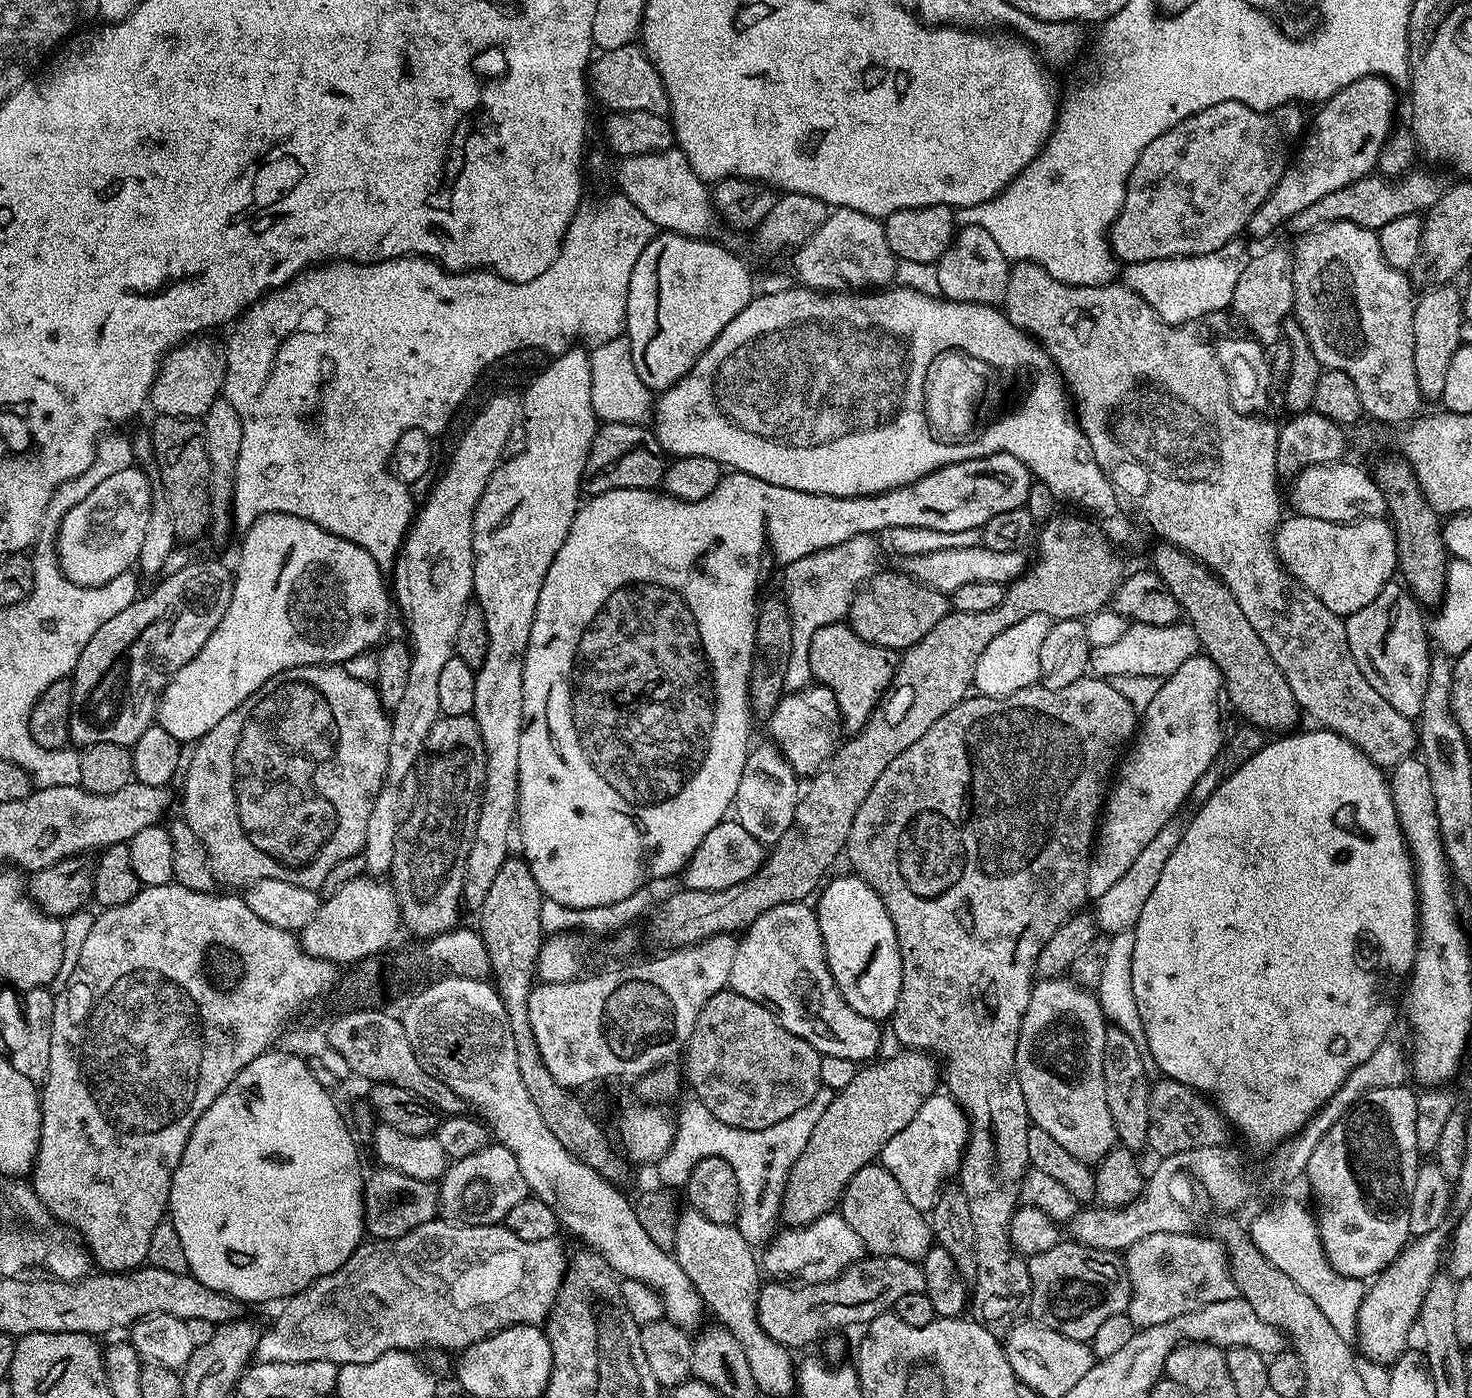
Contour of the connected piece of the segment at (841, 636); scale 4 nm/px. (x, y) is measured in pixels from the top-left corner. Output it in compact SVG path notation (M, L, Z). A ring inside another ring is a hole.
M847 623L822 626L810 642L810 670L813 681L829 688L837 700L840 723L849 733L863 728L870 714L879 706L881 698L892 684L896 672L897 649L874 646L862 638Z

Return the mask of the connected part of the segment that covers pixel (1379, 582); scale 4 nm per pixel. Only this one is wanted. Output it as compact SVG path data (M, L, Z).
M1292 514L1292 517L1281 519L1280 527L1276 530L1274 537L1274 543L1276 546L1276 554L1280 557L1281 564L1287 568L1293 580L1298 581L1300 585L1304 587L1307 592L1314 593L1319 600L1323 602L1335 616L1341 618L1347 618L1353 616L1358 610L1362 610L1362 606L1370 606L1370 602L1374 602L1374 598L1378 598L1378 594L1384 591L1386 585L1389 583L1388 580L1398 568L1398 545L1396 542L1396 534L1393 525L1384 518L1365 518L1363 520L1357 520L1351 524L1339 524L1338 522L1330 522L1329 520L1323 520L1322 518L1310 518L1309 516L1301 516L1299 514Z

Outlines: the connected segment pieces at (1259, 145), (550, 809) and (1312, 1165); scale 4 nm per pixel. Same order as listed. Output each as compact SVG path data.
M1218 102L1218 106L1210 106L1190 118L1178 122L1178 126L1174 126L1166 134L1154 138L1154 142L1150 142L1150 146L1146 146L1146 150L1142 150L1131 176L1128 177L1124 205L1110 229L1112 255L1125 265L1146 262L1147 260L1165 260L1175 256L1197 256L1218 250L1229 240L1239 237L1241 235L1239 232L1243 233L1247 229L1249 218L1260 209L1262 202L1273 192L1288 168L1290 163L1288 151L1291 150L1292 143L1295 142L1296 135L1299 134L1300 127L1304 124L1304 116L1296 108L1299 107L1295 103L1291 103L1273 108L1271 112L1259 112L1246 107L1242 102Z
M995 452L982 458L963 460L957 464L948 464L944 468L934 470L926 474L920 480L907 484L901 488L895 488L889 492L880 492L876 496L823 496L822 494L810 494L802 490L790 490L786 486L774 486L770 482L762 482L762 478L754 478L745 472L729 471L721 475L718 486L706 498L698 502L686 502L675 500L670 495L661 494L651 488L627 488L626 490L610 490L597 496L585 499L580 507L576 509L576 517L570 526L570 534L566 534L566 542L562 542L562 550L554 554L554 562L550 562L550 570L546 570L546 582L542 586L542 594L538 594L538 606L534 614L534 626L530 630L530 642L524 659L524 681L522 682L522 714L524 715L524 729L520 732L518 742L518 774L520 775L520 803L518 805L518 840L524 843L523 859L528 861L530 870L538 882L541 893L547 899L558 902L562 906L571 908L595 908L597 910L610 906L614 902L622 902L622 898L630 898L640 888L651 885L651 880L660 880L663 876L672 876L683 873L688 865L688 859L702 846L702 838L714 830L729 815L738 794L738 782L742 782L742 770L746 766L746 758L750 751L748 739L752 736L752 702L748 698L748 683L752 677L752 660L756 657L756 613L758 611L758 597L760 592L760 563L764 560L764 551L768 544L776 556L785 556L785 561L805 558L808 554L828 547L838 546L846 539L854 538L855 535L873 535L887 533L894 528L926 528L935 532L970 532L983 529L994 514L1002 514L1005 510L1023 508L1028 502L1028 490L1034 483L1030 475L1030 468L1025 461L1011 456L1008 452Z
M1408 1086L1375 1088L1374 1090L1370 1090L1353 1104L1347 1114L1342 1118L1338 1118L1338 1122L1334 1122L1334 1126L1330 1126L1330 1130L1326 1130L1322 1142L1318 1142L1318 1146L1314 1146L1314 1154L1310 1154L1306 1181L1308 1180L1313 1194L1316 1195L1317 1202L1320 1203L1320 1216L1318 1212L1320 1241L1324 1247L1324 1252L1328 1255L1328 1261L1332 1263L1334 1270L1338 1270L1338 1274L1353 1276L1354 1279L1363 1281L1367 1281L1369 1278L1375 1278L1385 1268L1388 1268L1395 1262L1410 1240L1411 1191L1414 1190L1416 1172L1422 1163L1422 1153L1419 1150L1418 1142L1415 1138L1416 1100L1417 1093L1415 1091L1411 1092Z

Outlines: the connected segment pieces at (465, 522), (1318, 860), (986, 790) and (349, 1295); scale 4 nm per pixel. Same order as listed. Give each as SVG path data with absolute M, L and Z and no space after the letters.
M508 394L493 395L479 409L480 416L474 417L472 425L465 430L448 469L441 474L440 480L438 476L433 483L428 499L423 501L421 508L424 509L421 512L419 509L413 519L390 576L395 607L396 604L400 607L404 624L408 627L412 665L404 696L390 712L392 729L388 769L384 775L384 785L376 796L374 810L370 812L370 822L366 824L362 855L364 867L373 877L380 878L391 873L396 834L400 831L402 820L400 787L406 776L417 767L426 738L442 715L438 706L438 677L442 666L446 666L455 653L458 625L462 623L462 614L474 596L474 510L486 490L486 482L490 482L494 470L502 463L512 427L518 424L517 401L515 404L504 395Z
M1323 726L1317 727L1317 732L1293 731L1291 734L1281 735L1279 738L1272 738L1265 743L1264 747L1246 762L1238 770L1230 772L1225 776L1220 785L1211 794L1205 804L1199 805L1195 809L1192 821L1187 821L1182 842L1174 846L1174 854L1170 854L1170 859L1166 861L1166 867L1162 870L1162 875L1158 877L1158 883L1154 885L1154 891L1150 893L1150 899L1146 901L1146 906L1142 906L1142 914L1138 918L1134 929L1134 958L1132 959L1132 985L1134 986L1134 1002L1138 1006L1138 1014L1142 1018L1144 1027L1144 1044L1147 1055L1161 1068L1163 1075L1170 1080L1177 1080L1186 1086L1195 1088L1198 1092L1211 1094L1215 1103L1220 1105L1220 1111L1228 1117L1233 1125L1240 1127L1240 1132L1248 1140L1253 1140L1256 1144L1269 1144L1275 1146L1282 1140L1287 1140L1295 1132L1303 1128L1306 1121L1327 1102L1329 1098L1338 1090L1338 1086L1344 1084L1344 1080L1352 1071L1378 1046L1389 1039L1392 1023L1396 1020L1396 999L1401 999L1402 989L1409 979L1412 971L1412 963L1416 961L1416 945L1418 943L1418 901L1416 898L1416 874L1412 866L1412 854L1408 850L1408 843L1404 840L1404 835L1398 822L1398 814L1394 810L1392 792L1388 789L1389 777L1385 769L1370 759L1364 752L1361 752L1356 745L1349 742L1344 736L1339 736L1337 732L1331 731Z
M1085 674L1078 682L1070 682L1070 686L1062 686L1062 690L1033 686L1009 696L969 695L949 712L942 714L942 718L938 718L938 722L934 722L934 726L930 726L930 730L926 730L926 734L922 734L922 738L918 738L914 746L902 750L902 754L898 754L898 758L894 758L894 762L890 762L890 766L882 770L878 782L874 782L874 790L870 790L870 794L866 794L866 802L858 806L858 814L854 814L854 826L850 826L846 860L848 856L852 863L851 871L861 876L876 891L878 898L882 898L890 914L890 922L894 922L900 947L902 986L896 1008L890 1017L891 1035L896 1037L897 1045L905 1049L934 1054L939 1052L948 1058L947 1093L968 1114L970 1135L964 1158L960 1161L958 1186L970 1202L970 1218L974 1218L974 1250L978 1254L978 1274L970 1292L970 1308L971 1311L976 1311L973 1313L980 1325L997 1334L1007 1333L1023 1321L1032 1307L1028 1260L1021 1256L1010 1242L1012 1215L1021 1203L1020 1183L1024 1181L1024 1174L1030 1167L1026 1150L1030 1121L1022 1086L1016 1077L1018 1034L1024 1011L1030 1002L1036 963L1038 954L1042 954L1042 946L1046 946L1054 930L1058 930L1058 926L1062 926L1075 913L1081 911L1085 907L1084 900L1089 899L1086 890L1088 858L1098 831L1102 797L1113 775L1114 765L1121 755L1120 743L1128 735L1129 739L1137 728L1138 713L1131 708L1130 702L1122 694L1118 694L1107 679L1097 678L1092 674Z
M437 1218L402 1234L397 1240L382 1240L373 1243L373 1248L358 1247L354 1254L338 1271L329 1276L318 1278L304 1292L296 1296L290 1296L283 1301L280 1317L273 1322L272 1328L265 1327L260 1334L260 1341L256 1347L255 1359L261 1364L270 1362L310 1362L311 1360L325 1360L341 1364L357 1364L358 1362L374 1362L376 1356L397 1350L417 1350L429 1344L432 1350L463 1350L471 1344L486 1339L493 1332L501 1332L503 1328L509 1328L515 1324L543 1325L552 1315L553 1308L560 1295L560 1288L564 1284L564 1274L568 1271L569 1257L564 1256L564 1248L559 1244L559 1239L539 1240L538 1242L526 1242L518 1238L503 1223L499 1224L454 1224L443 1218Z

